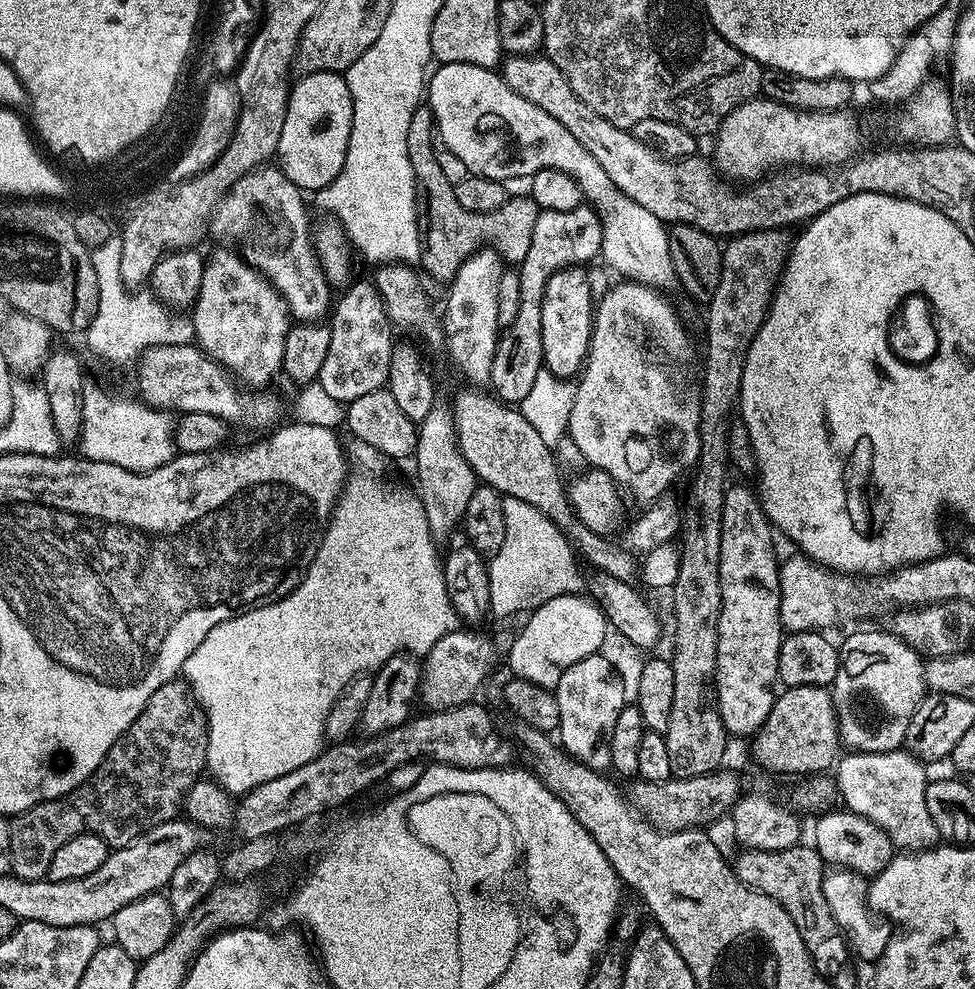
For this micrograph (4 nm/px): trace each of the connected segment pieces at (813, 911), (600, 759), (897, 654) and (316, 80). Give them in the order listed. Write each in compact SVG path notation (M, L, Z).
M807 843L795 844L786 850L758 850L744 848L734 859L734 871L741 884L748 888L774 898L790 914L794 926L802 934L802 942L806 942L808 951L816 954L819 948L824 948L835 936L838 936L836 926L837 913L826 906L826 894L822 894L822 882L826 865L815 847Z
M599 654L582 658L562 674L554 691L560 715L560 747L587 768L607 769L610 765L610 737L614 734L614 721L625 706L623 682L615 666Z
M856 632L839 645L840 669L830 691L840 719L841 741L857 752L897 751L907 741L910 722L926 695L925 657L899 636L888 632Z
M316 71L298 79L289 89L276 162L280 171L301 191L322 192L336 180L345 165L353 125L353 95L347 77L339 72Z

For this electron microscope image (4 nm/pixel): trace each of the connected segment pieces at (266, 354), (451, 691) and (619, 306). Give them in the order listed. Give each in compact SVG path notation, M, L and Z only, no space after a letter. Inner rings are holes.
M220 250L217 256L207 257L202 286L190 319L200 351L239 377L245 385L271 385L268 383L272 375L283 369L282 350L290 327L288 305L239 255Z
M457 628L448 632L427 651L422 666L422 698L431 709L452 708L469 703L480 684L489 674L498 653L495 641L480 632Z
M624 280L623 282L616 282L620 284L616 284L612 289L609 290L608 293L605 294L604 297L599 297L598 303L594 308L594 315L592 318L592 343L588 346L588 359L585 360L582 371L578 376L578 383L576 384L576 393L574 394L574 410L570 410L570 422L568 423L568 434L567 439L572 440L572 444L577 448L578 451L581 452L582 455L588 459L587 463L594 468L601 468L606 474L610 474L610 478L612 479L613 484L619 486L625 493L633 492L634 495L637 496L640 500L646 500L645 502L656 502L661 499L665 494L664 491L667 490L668 487L671 486L672 483L675 482L679 476L687 477L689 473L695 469L696 459L698 458L698 454L700 453L700 397L698 395L697 389L694 387L691 388L690 385L687 384L684 380L675 380L676 372L672 367L675 366L676 363L684 364L688 359L692 356L692 340L688 337L688 332L684 329L684 324L680 321L680 316L676 313L676 308L671 304L670 301L667 300L665 293L658 288L651 288L649 285L637 283L634 280Z

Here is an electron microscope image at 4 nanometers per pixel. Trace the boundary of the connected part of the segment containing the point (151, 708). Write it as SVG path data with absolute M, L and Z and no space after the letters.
M180 678L166 682L161 688L154 690L154 694L150 694L142 714L138 714L138 718L134 718L134 722L122 734L122 738L118 738L118 742L110 746L110 754L106 754L106 758L89 780L83 780L70 794L60 796L57 800L35 804L30 810L11 817L11 875L23 880L45 879L55 852L64 843L70 842L70 838L83 832L102 838L109 849L114 849L134 842L134 838L162 822L177 819L182 812L185 793L196 780L201 779L205 771L208 763L207 745L208 730L204 713L193 700L187 683Z

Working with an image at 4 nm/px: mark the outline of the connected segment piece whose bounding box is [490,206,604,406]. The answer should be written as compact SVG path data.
M581 206L574 210L541 211L538 222L534 226L534 238L530 242L530 250L526 258L519 264L520 281L522 282L522 306L518 306L518 318L509 328L500 333L500 341L494 350L494 366L490 388L505 404L519 406L522 398L533 395L537 391L536 379L544 368L544 351L542 350L542 298L546 294L546 284L554 274L564 268L575 268L587 265L587 260L597 259L600 256L604 225L600 222L600 215L591 206Z

